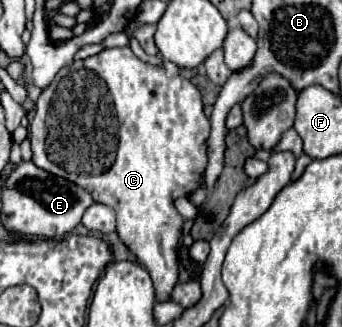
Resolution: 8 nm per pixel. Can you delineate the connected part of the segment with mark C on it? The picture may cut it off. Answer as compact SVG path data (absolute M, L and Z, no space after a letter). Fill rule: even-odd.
M123 46L123 48L105 48L101 50L99 54L91 56L91 58L85 58L77 64L71 64L67 68L63 68L55 80L41 92L39 100L37 100L37 106L35 106L35 118L29 126L29 140L31 140L31 148L33 148L33 164L37 164L37 168L53 174L53 176L61 176L69 182L75 182L79 186L83 186L85 190L93 192L95 194L95 200L113 208L116 216L116 232L119 234L119 238L135 252L135 256L139 258L139 262L149 270L151 274L151 280L153 280L153 286L155 286L155 292L157 292L157 298L159 300L167 300L173 286L177 284L177 242L179 242L179 236L181 236L181 226L183 226L183 216L175 210L173 206L173 200L177 196L187 196L191 190L199 188L199 184L203 182L201 180L201 174L205 170L205 140L209 136L209 118L203 114L203 104L201 104L201 94L199 90L183 76L175 76L175 78L169 78L165 74L165 68L163 66L151 66L151 64L145 64L141 62L131 46Z

